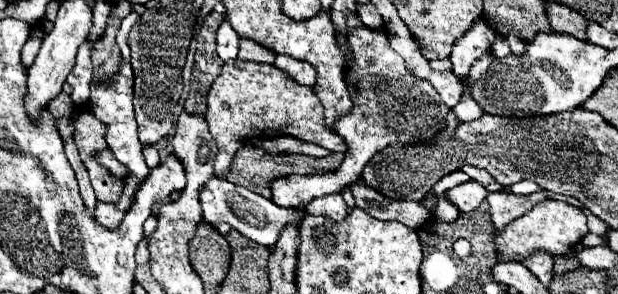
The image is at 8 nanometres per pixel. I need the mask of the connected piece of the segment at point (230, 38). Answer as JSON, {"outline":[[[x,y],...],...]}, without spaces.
{"outline":[[[223,20],[221,26],[217,28],[217,54],[221,60],[231,60],[237,58],[241,36],[235,32],[235,28]]]}

